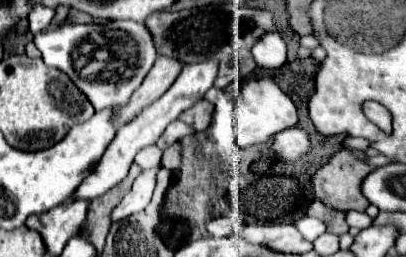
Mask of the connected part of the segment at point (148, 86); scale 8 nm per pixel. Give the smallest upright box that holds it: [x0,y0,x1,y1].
[114,56,182,126]

